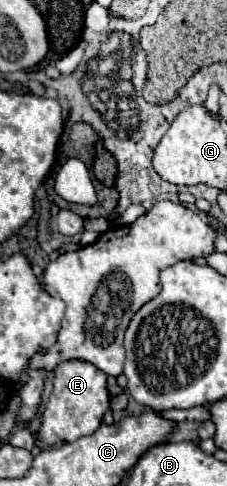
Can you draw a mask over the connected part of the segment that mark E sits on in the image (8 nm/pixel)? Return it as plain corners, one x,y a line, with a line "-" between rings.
79,360
61,362
55,368
53,392
51,392
49,404
43,412
43,424
39,428
39,440
45,446
59,446
63,442
73,442
81,436
93,434
101,426
107,410
109,410
107,374
89,362
79,362

